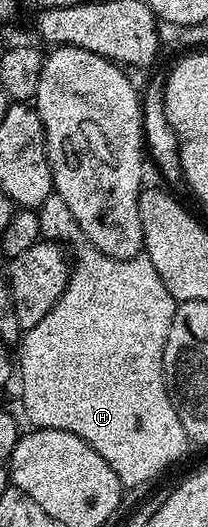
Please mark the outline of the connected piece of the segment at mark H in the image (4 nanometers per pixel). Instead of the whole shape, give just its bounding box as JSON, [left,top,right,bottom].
[16,193,188,487]

